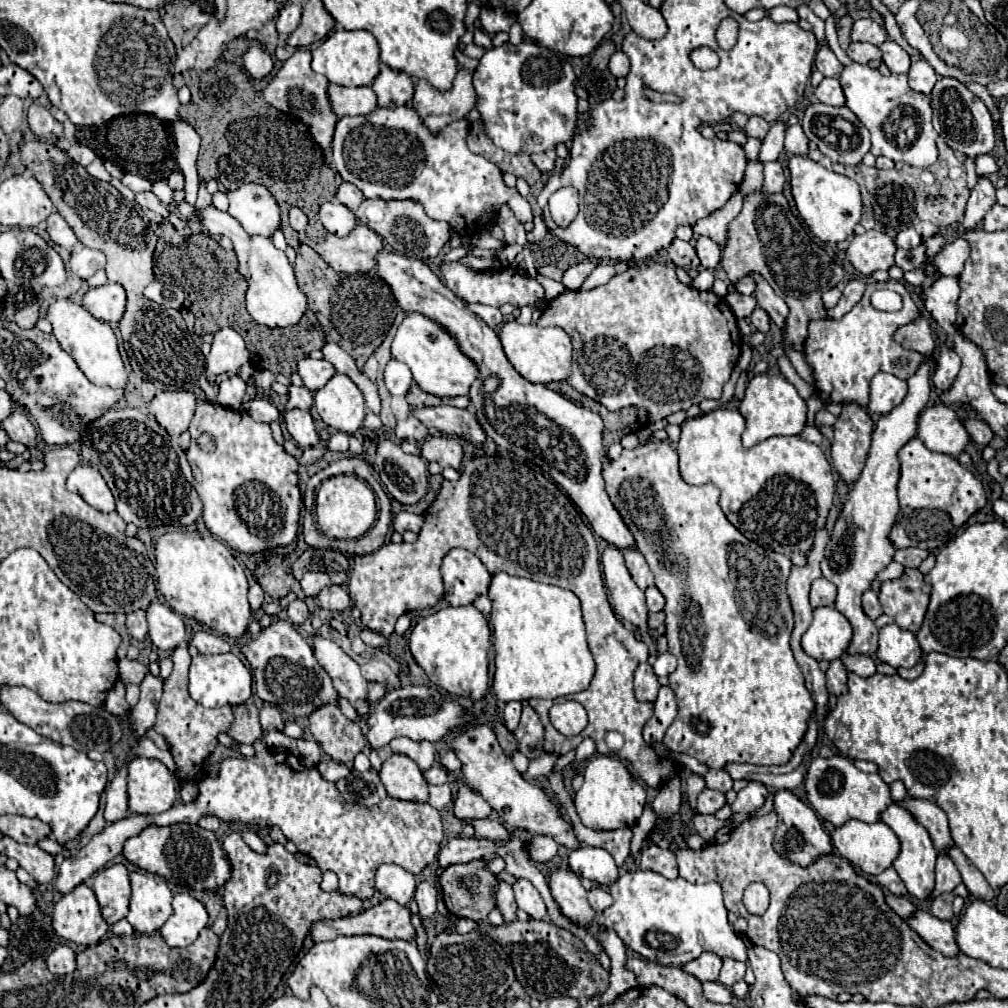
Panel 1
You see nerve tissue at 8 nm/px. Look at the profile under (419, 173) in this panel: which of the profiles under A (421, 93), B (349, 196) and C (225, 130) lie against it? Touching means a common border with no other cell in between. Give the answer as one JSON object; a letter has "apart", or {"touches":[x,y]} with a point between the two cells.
{"A":{"touches":[426,127]},"B":{"touches":[355,185]},"C":{"touches":[333,168]}}

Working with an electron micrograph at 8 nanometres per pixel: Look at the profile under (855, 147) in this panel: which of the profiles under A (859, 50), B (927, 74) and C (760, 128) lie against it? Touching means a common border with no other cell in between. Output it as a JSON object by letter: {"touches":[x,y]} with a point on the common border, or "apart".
{"A":"apart","B":"apart","C":"apart"}

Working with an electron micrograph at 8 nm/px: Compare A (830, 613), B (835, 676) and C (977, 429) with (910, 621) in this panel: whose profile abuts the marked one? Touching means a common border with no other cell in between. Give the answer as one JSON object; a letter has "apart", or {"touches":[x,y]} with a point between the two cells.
{"A":"apart","B":"apart","C":"apart"}

